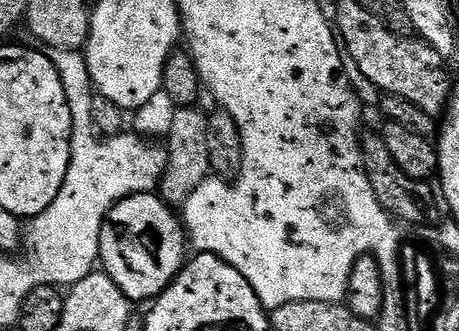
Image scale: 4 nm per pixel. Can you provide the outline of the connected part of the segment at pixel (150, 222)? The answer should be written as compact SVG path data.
M159 194L131 195L126 197L118 205L114 205L104 218L104 224L100 230L100 257L103 274L108 275L118 285L120 292L133 304L140 303L143 299L155 300L167 287L176 280L178 274L186 262L184 255L184 243L186 247L186 228L181 216L176 215L168 207Z

